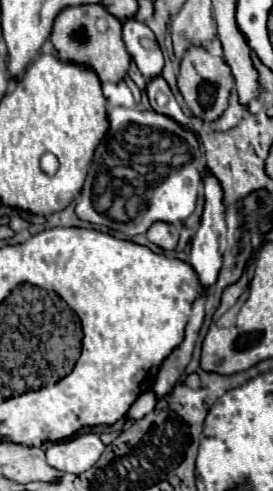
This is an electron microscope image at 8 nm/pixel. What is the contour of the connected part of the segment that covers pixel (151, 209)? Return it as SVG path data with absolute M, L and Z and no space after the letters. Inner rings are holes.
M127 107L109 109L109 123L111 127L101 145L95 149L93 165L77 199L77 217L95 225L105 225L113 231L121 231L129 237L145 233L155 221L185 221L196 207L199 185L203 182L201 167L205 165L205 151L195 133L181 127L167 115L155 111L135 111Z

